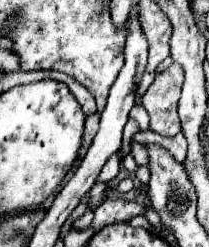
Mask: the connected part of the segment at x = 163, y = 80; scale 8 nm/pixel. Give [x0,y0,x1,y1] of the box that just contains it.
[141,62,183,138]

